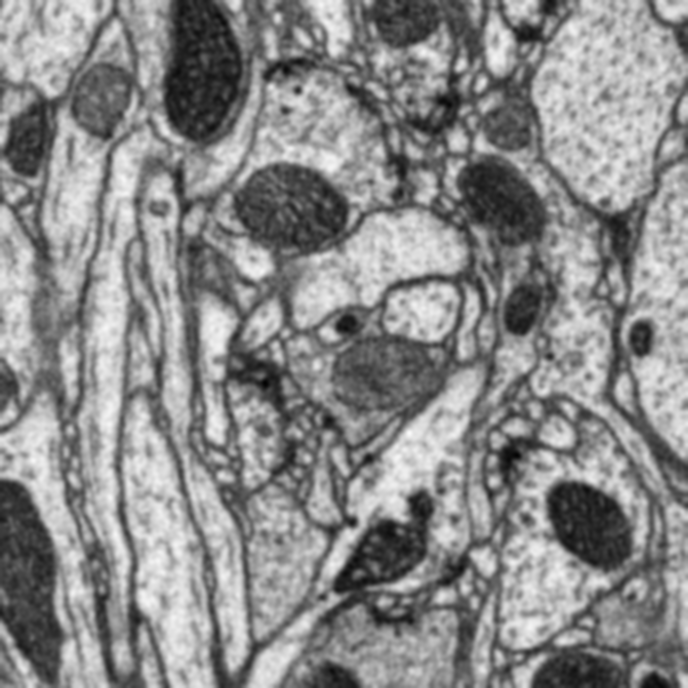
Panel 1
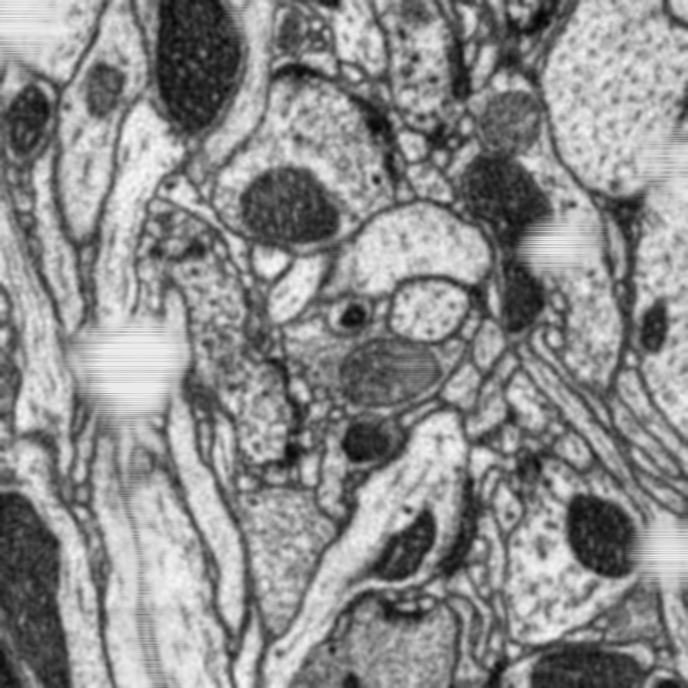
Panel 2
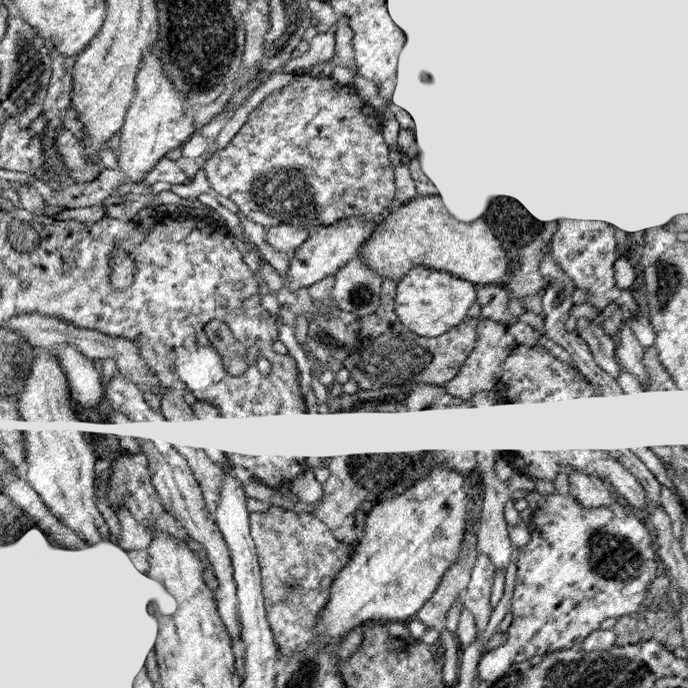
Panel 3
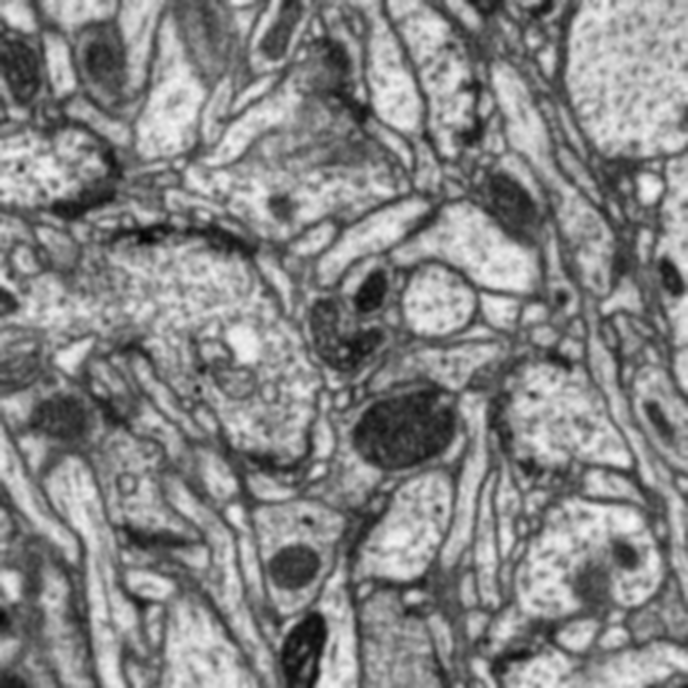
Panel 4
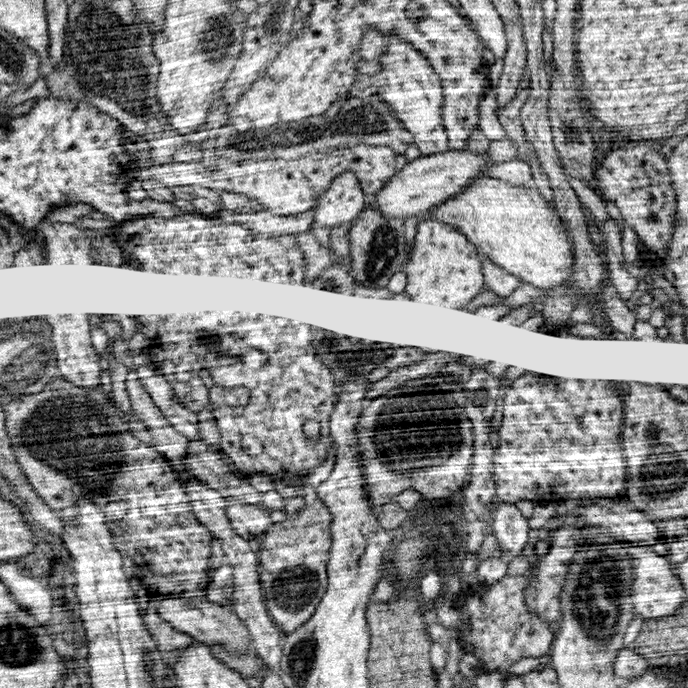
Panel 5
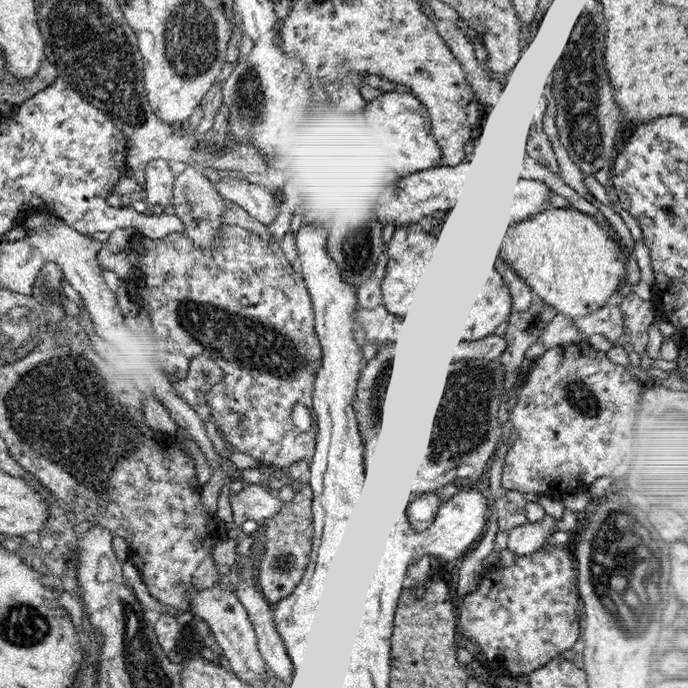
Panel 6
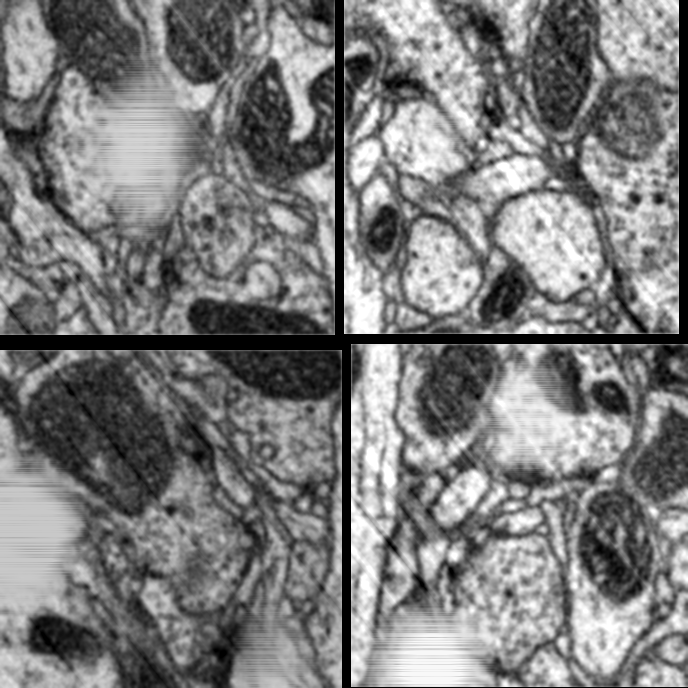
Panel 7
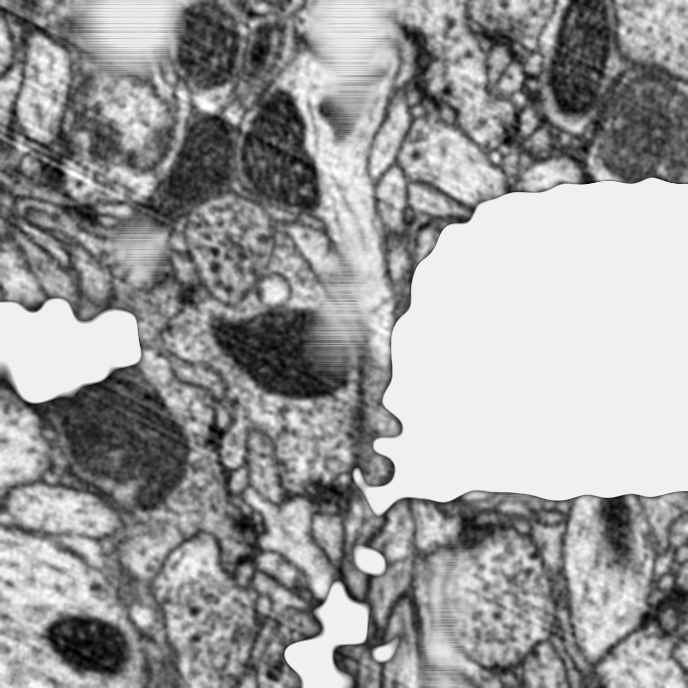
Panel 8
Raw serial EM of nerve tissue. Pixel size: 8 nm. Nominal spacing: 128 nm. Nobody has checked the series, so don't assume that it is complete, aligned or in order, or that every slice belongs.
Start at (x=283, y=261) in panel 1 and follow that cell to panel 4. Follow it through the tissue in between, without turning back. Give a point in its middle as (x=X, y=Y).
(x=463, y=234)

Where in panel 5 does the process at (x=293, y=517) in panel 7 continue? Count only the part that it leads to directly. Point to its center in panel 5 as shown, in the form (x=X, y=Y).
(x=251, y=523)

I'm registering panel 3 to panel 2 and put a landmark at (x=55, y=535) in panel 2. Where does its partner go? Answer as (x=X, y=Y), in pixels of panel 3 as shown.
(x=55, y=538)

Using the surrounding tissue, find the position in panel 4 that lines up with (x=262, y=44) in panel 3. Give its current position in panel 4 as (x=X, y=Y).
(x=262, y=49)

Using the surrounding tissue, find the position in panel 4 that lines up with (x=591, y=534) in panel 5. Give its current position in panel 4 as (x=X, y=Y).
(x=593, y=513)

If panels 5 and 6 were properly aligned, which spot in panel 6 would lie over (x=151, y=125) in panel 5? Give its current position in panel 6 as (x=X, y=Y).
(x=130, y=125)

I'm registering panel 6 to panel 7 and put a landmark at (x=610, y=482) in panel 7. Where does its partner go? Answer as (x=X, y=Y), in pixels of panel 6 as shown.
(x=616, y=488)

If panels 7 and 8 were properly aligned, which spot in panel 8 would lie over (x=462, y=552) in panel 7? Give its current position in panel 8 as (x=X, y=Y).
(x=455, y=553)

